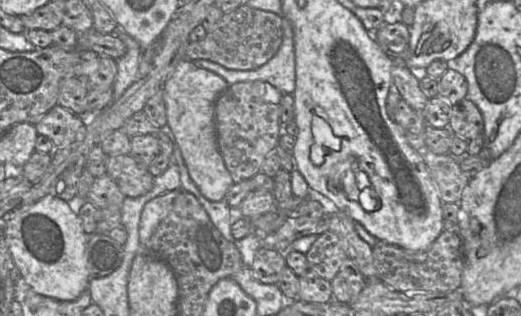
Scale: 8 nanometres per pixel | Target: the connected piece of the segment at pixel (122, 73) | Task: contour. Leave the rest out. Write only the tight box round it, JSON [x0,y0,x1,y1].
[111,26,141,102]

